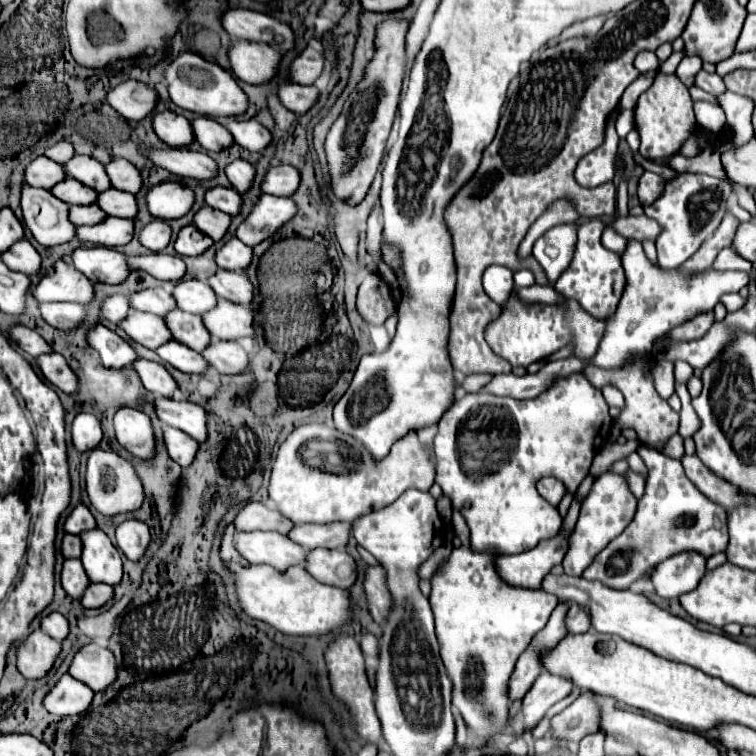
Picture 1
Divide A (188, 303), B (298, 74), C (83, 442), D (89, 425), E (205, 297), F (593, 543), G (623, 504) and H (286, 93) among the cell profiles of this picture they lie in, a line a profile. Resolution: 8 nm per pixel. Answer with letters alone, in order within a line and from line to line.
A E
B
C D
F G
H

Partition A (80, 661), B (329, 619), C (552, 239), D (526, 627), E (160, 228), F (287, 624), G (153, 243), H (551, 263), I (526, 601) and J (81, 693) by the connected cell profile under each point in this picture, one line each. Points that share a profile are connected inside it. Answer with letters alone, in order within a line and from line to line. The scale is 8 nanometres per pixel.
A
B F
C H
D I
E G
J

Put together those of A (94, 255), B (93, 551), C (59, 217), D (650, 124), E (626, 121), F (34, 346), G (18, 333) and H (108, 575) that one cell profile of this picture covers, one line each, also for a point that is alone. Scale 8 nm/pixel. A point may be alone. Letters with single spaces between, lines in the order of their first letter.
A
B H
C
D
E
F G

